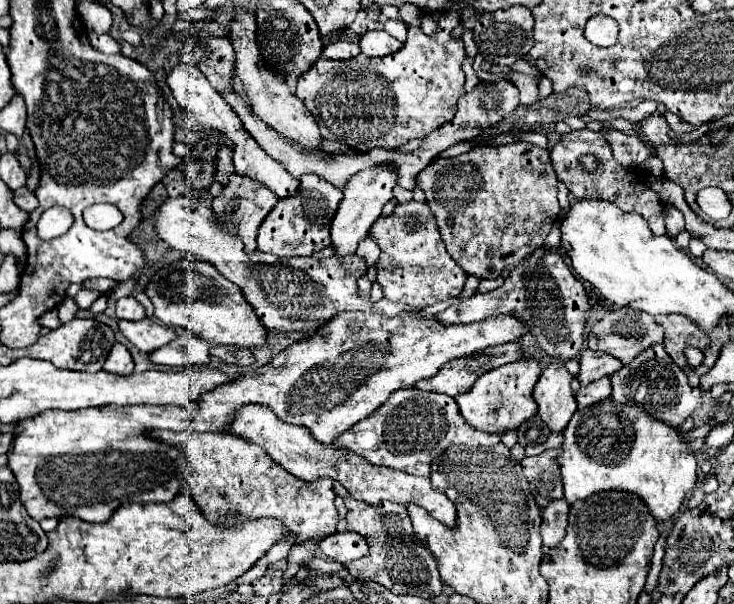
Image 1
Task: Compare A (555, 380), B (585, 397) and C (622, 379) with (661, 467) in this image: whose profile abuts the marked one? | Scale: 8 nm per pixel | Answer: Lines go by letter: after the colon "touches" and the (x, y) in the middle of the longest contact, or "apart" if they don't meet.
A: touches (569, 420)
B: touches (594, 404)
C: touches (645, 412)

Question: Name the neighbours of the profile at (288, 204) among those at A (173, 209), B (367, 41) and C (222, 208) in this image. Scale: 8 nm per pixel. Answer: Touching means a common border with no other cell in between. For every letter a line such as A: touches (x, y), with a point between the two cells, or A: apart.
A: touches (282, 256)
B: apart
C: touches (263, 221)

